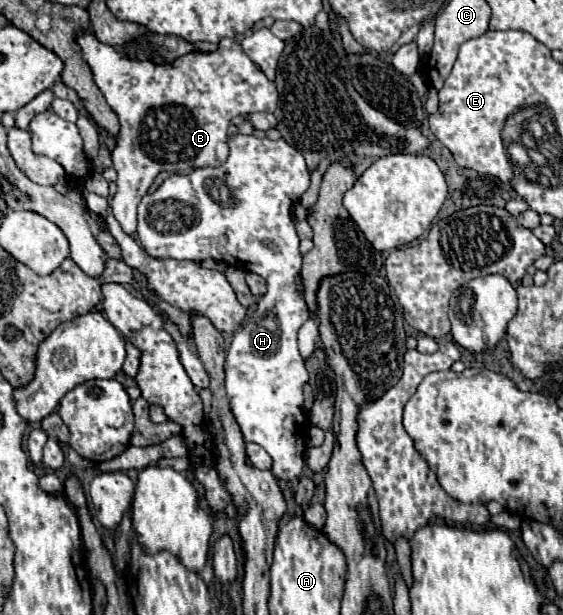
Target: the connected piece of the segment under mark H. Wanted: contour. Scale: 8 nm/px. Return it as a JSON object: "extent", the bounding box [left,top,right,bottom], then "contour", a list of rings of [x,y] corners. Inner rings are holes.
{"extent":[138,133,310,481],"contour":[[[236,133],[228,137],[230,155],[218,167],[200,167],[188,175],[170,175],[156,193],[146,195],[138,205],[138,239],[148,255],[156,259],[202,261],[216,259],[242,271],[252,271],[266,281],[266,295],[260,297],[252,321],[246,321],[234,333],[225,361],[225,391],[230,409],[238,421],[242,435],[250,443],[258,443],[272,457],[272,473],[278,479],[292,481],[302,475],[306,449],[306,415],[302,411],[302,387],[308,383],[306,365],[298,353],[298,329],[310,319],[306,301],[298,291],[296,279],[302,267],[300,237],[292,217],[292,205],[310,185],[310,171],[304,157],[284,139],[268,139]]]}

